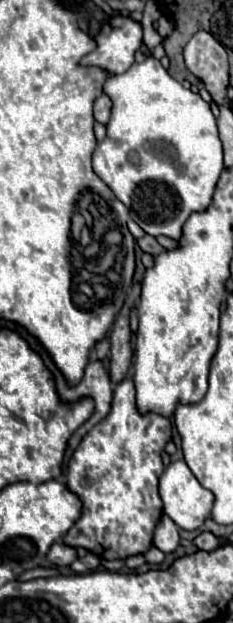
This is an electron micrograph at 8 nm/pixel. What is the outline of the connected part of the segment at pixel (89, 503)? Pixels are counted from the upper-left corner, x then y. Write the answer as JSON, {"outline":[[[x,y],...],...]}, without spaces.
{"outline":[[[122,380],[114,388],[108,416],[82,438],[68,462],[66,488],[80,498],[82,512],[62,542],[72,548],[82,546],[104,560],[144,554],[152,546],[154,530],[162,518],[158,478],[164,472],[162,450],[170,436],[170,420],[158,414],[142,416],[136,410],[132,380]]]}

